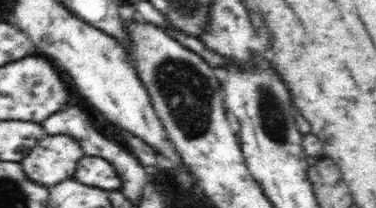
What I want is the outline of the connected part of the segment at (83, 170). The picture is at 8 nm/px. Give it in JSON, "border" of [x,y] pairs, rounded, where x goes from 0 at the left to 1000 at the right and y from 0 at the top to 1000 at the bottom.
{"border":[[[221,750],[207,779],[197,856],[234,899],[245,894],[277,918],[314,913],[324,885],[319,856],[309,846],[309,817],[277,760],[261,750]]]}

